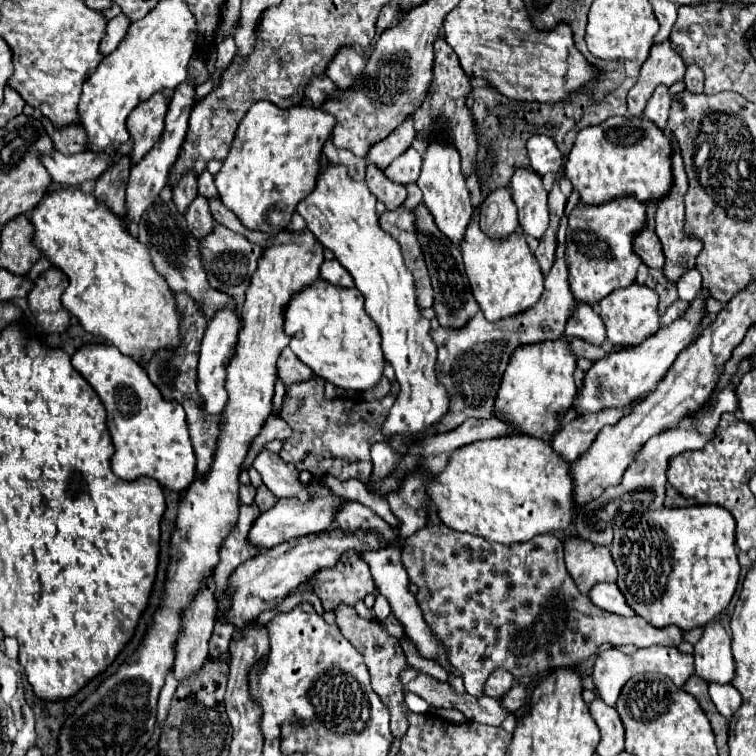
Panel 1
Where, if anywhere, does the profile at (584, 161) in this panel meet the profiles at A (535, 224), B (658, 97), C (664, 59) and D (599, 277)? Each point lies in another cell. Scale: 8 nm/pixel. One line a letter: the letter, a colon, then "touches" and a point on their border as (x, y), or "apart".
A: apart
B: touches (653, 123)
C: touches (635, 115)
D: touches (612, 198)

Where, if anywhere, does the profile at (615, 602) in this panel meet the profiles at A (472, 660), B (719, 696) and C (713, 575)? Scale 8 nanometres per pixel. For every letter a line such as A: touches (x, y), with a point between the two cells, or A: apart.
A: touches (609, 611)
B: apart
C: touches (626, 599)

